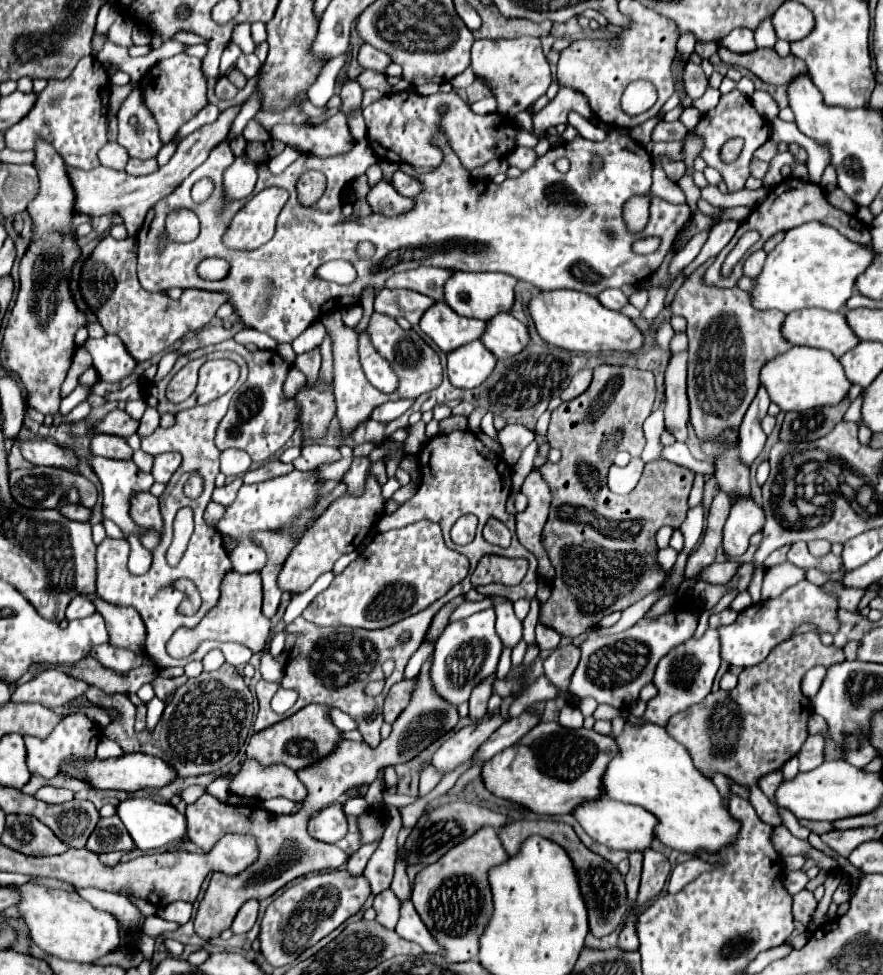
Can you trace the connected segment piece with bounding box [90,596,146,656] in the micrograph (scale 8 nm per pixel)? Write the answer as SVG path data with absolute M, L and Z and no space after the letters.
M90 596L90 600L96 604L96 610L104 616L106 628L110 634L110 644L126 650L134 650L136 654L144 656L144 642L146 642L146 626L142 622L142 616L134 608L116 606L110 602L104 602L102 598Z

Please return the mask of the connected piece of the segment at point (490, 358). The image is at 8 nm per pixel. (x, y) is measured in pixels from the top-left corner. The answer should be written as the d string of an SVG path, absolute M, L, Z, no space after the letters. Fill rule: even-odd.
M476 340L448 354L448 378L456 388L478 388L494 372L496 362L494 354Z

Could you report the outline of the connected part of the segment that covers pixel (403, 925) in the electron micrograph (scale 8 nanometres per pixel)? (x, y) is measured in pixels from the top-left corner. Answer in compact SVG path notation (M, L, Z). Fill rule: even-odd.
M400 900L400 920L398 920L394 930L396 930L398 936L420 944L424 952L430 952L430 954L438 954L440 952L440 946L432 940L430 932L426 930L424 922L420 920L418 912L414 910L412 900Z

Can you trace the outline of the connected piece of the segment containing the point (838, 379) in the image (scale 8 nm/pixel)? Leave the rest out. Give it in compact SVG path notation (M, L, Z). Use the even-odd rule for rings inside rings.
M794 346L790 352L770 360L762 368L760 380L764 382L770 400L776 402L784 412L790 410L804 412L822 406L836 406L838 402L842 402L842 398L848 396L852 386L852 382L846 380L840 360L836 360L828 350L804 348L804 346Z

